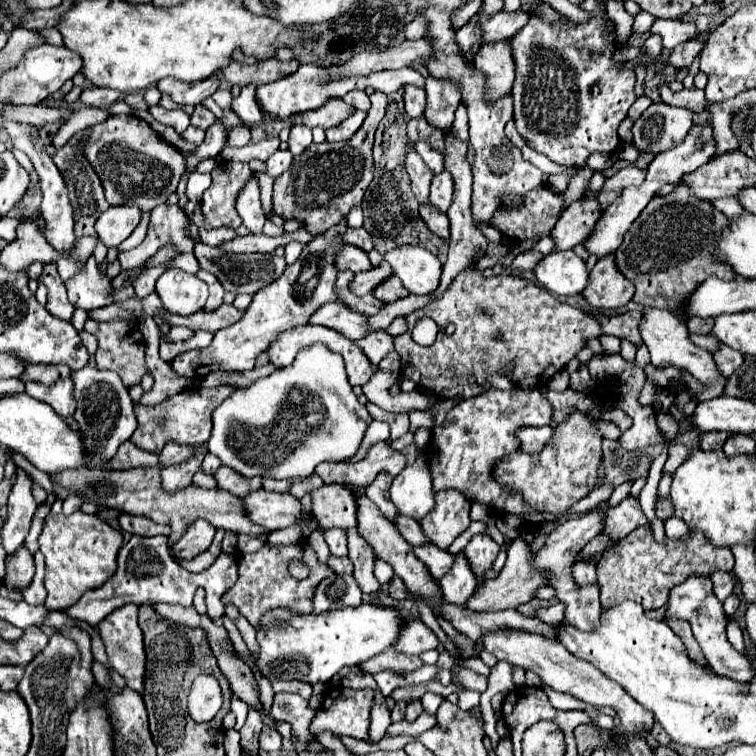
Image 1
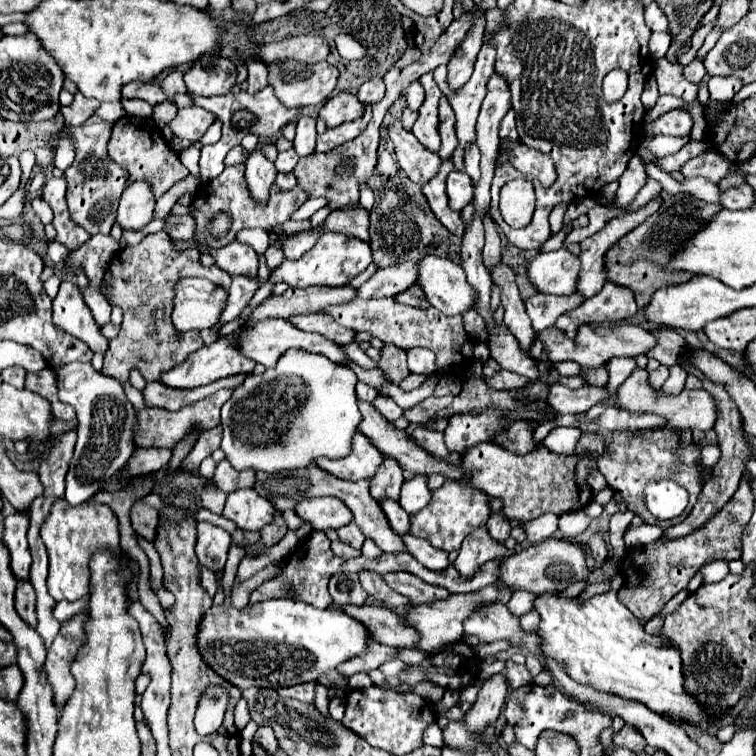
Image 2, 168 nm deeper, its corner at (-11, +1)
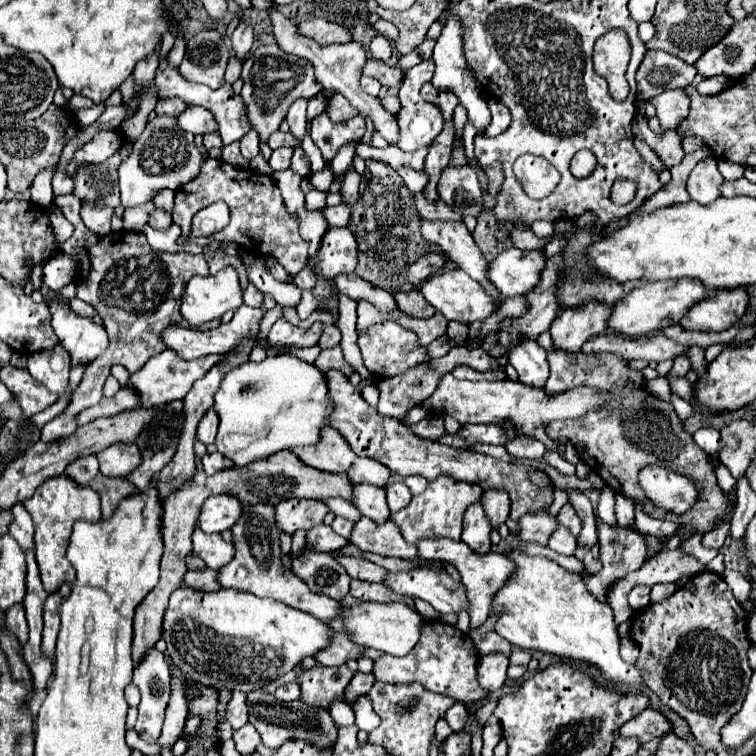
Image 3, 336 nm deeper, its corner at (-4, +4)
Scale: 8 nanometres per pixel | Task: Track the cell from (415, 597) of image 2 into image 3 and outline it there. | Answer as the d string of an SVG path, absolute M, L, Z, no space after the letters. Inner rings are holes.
M344 556L344 558L336 558L350 574L350 578L358 578L358 580L366 580L366 582L380 582L384 584L384 574L388 574L386 568L380 568L368 560L362 560L362 558L350 558L350 556Z

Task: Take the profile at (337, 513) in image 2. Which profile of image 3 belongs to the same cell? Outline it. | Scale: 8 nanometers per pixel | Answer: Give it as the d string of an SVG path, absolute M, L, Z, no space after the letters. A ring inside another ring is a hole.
M292 498L276 504L276 524L288 534L296 530L310 530L312 526L322 524L328 512L330 508L324 502Z

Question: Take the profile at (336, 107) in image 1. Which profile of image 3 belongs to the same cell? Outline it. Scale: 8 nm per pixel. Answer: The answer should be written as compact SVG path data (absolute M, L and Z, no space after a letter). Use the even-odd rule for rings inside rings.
M334 94L330 96L330 102L326 106L326 114L334 120L334 122L344 122L344 120L350 120L352 116L358 114L356 108L350 106L350 102L342 96L342 94Z

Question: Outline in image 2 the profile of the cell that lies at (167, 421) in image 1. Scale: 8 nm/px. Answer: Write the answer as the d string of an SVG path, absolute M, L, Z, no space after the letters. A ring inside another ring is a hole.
M219 389L211 397L207 397L203 401L197 401L195 405L187 405L179 411L167 411L167 409L141 409L141 411L137 411L137 421L139 423L133 429L135 445L137 447L167 447L167 449L173 449L175 441L181 441L197 425L203 431L217 427L219 425L219 411L221 411L223 403L231 397L231 393L233 393L231 389Z

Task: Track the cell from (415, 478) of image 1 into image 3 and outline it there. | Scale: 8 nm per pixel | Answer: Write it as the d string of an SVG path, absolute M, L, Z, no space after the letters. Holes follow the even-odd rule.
M394 482L386 486L386 498L388 498L388 506L392 512L402 510L404 506L408 506L408 502L412 500L412 492L408 490L408 486L404 482Z

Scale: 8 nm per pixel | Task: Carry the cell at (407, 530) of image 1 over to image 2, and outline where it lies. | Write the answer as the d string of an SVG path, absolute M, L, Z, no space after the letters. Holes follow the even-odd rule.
M383 499L383 501L379 501L379 505L381 505L381 509L383 509L383 513L385 513L391 529L395 533L399 533L399 535L407 533L409 515L403 511L403 507L397 501L393 501L393 499Z

